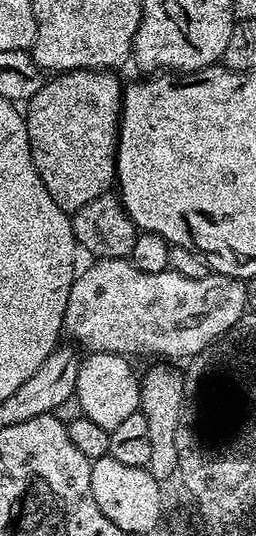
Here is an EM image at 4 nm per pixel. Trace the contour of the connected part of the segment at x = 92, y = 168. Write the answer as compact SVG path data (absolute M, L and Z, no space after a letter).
M73 69L68 73L57 74L49 78L50 81L41 88L39 86L33 92L31 100L27 102L24 118L35 169L39 173L39 178L43 181L43 186L50 192L50 197L54 199L54 203L62 207L64 212L73 213L81 209L91 199L109 190L115 180L116 139L119 137L119 113L122 108L123 96L122 84L120 85L116 75L111 70Z

